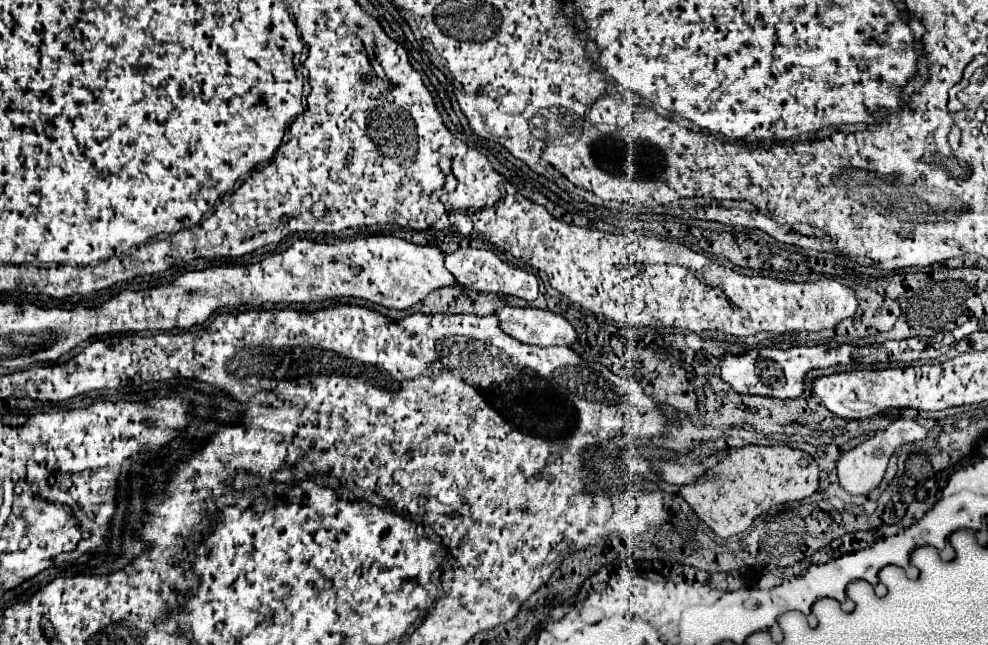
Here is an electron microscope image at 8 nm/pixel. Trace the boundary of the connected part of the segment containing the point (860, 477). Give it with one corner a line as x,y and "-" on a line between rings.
897,419
895,423
891,423
885,431
875,433
871,439
863,441
861,445
857,445
855,449
847,451
839,461
837,461
837,471
839,471
839,483
845,487
845,491
853,493
853,495
867,495
871,489
875,489
881,479
883,473
887,469
887,461
893,455
893,451
897,447
901,447
903,443
913,443
913,441
921,441
927,437
927,429
923,425
919,425
913,419

